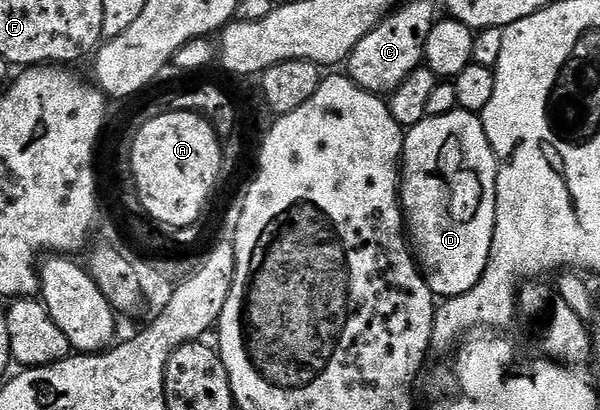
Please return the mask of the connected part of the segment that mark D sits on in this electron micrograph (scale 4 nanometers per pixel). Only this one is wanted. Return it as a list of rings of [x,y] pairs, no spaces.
[[[457,110],[429,116],[407,129],[398,187],[406,236],[433,297],[451,298],[474,290],[488,268],[496,225],[496,155],[486,138],[483,119],[475,112]]]

